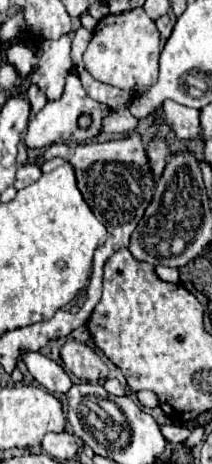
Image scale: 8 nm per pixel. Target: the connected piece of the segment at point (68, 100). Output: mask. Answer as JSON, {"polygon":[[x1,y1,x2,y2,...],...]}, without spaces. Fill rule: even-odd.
{"polygon":[[71,73,69,77,67,77,67,85,65,85,65,93,63,93,63,97,61,99,57,99,57,101,49,101,31,121,29,121,29,129,27,129,27,133,25,133,25,137,23,137,23,143,29,147,29,149,43,149,43,147,49,147,49,145,53,145,53,143,81,143,81,141,87,141,87,139,91,139,91,137,95,137,97,133,99,133,99,129,101,129,101,121,103,121,103,117,109,113,109,109,107,109,107,105,103,105,103,103,99,103,99,101,93,101,87,93,85,93,85,89,83,89,83,85,81,85,81,81,79,81,79,77,75,75,75,73],[81,115,89,115,91,117,91,125,87,127,87,129,81,129,79,127,79,117]]}

